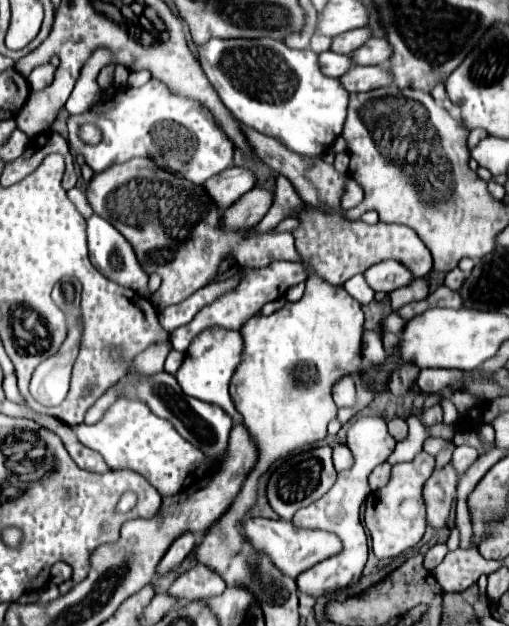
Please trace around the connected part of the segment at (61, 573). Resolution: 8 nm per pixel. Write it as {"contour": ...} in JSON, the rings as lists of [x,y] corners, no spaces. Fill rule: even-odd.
{"contour":[[[57,562],[52,567],[52,581],[60,585],[62,581],[68,581],[72,575],[72,568],[64,562]]]}

